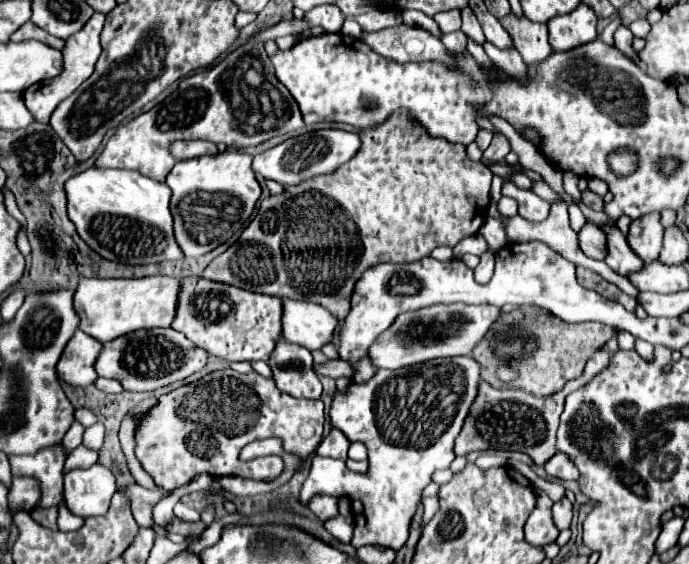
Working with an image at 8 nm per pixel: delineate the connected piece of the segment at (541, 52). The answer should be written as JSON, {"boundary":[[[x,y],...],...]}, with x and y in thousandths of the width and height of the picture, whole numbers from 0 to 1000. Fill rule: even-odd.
{"boundary":[[[743,25],[729,32],[726,39],[734,46],[737,60],[746,67],[746,82],[758,96],[766,117],[787,113],[801,96],[801,85],[795,78],[792,43],[775,43],[763,32],[752,35]]]}

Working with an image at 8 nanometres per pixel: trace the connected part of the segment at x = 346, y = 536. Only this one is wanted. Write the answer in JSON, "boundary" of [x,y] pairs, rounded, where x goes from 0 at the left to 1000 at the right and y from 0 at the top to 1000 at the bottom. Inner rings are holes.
{"boundary":[[[485,915],[479,922],[470,926],[470,936],[485,950],[491,954],[496,965],[508,965],[511,957],[511,936],[514,936],[514,926],[511,918],[499,918],[499,915]]]}

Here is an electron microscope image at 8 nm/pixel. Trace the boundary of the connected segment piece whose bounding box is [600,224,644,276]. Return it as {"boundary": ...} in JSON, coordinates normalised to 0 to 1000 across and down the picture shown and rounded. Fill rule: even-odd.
{"boundary":[[[871,397],[871,404],[877,408],[880,429],[882,429],[882,450],[880,450],[877,465],[903,489],[909,489],[920,479],[929,479],[929,472],[935,465],[932,465],[932,457],[926,457],[926,450],[920,450],[920,443],[914,443],[909,418],[891,397]]]}

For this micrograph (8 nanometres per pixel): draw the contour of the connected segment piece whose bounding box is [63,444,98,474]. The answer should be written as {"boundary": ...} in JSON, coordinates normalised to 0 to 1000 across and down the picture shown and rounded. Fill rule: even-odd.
{"boundary":[[[118,787],[97,809],[91,837],[96,840],[112,830],[129,830],[141,817],[142,801],[131,798]]]}

